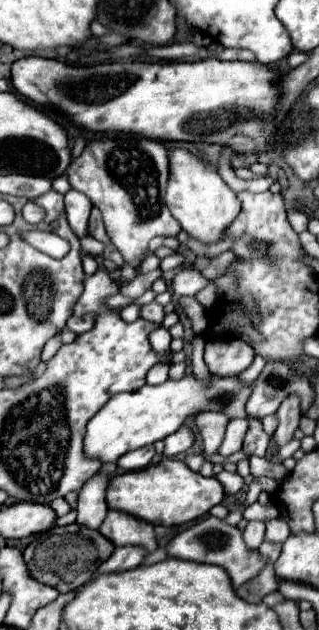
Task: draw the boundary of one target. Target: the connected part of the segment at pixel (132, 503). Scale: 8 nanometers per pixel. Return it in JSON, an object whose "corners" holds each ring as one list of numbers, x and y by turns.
{"corners":[[164,458,158,464,150,464,136,472,124,472,110,478,106,488,106,502,110,510,126,512,134,518,142,518,150,524,178,526,206,514,212,506,224,500,222,484,216,478,204,478,192,472,182,460]]}

